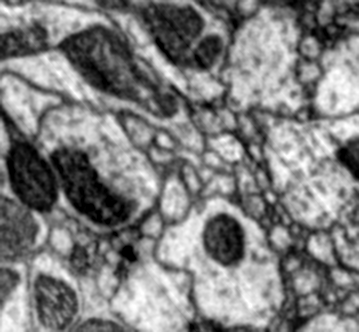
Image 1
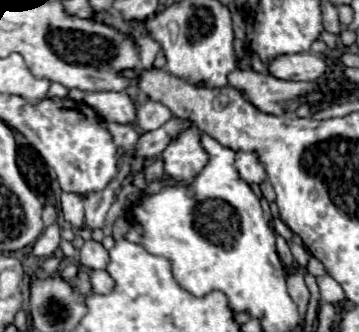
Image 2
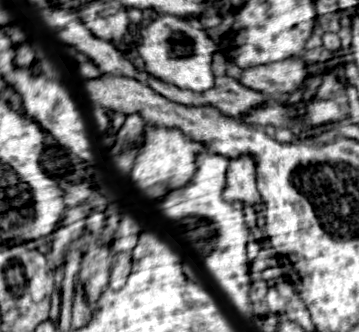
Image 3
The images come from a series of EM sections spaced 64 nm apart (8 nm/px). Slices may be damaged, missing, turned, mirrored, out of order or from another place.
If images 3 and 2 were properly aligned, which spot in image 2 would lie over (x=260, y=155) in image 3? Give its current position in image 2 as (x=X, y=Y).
(x=273, y=141)

